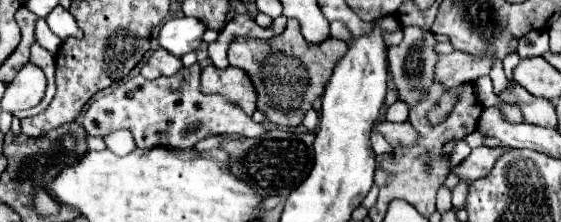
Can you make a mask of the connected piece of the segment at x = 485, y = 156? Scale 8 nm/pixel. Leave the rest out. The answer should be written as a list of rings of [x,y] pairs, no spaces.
[[[482,146],[482,148],[476,148],[476,150],[472,150],[470,152],[470,156],[464,160],[464,162],[460,162],[452,172],[460,178],[460,180],[478,180],[478,178],[484,178],[490,170],[492,170],[492,166],[494,166],[494,162],[498,160],[498,156],[504,152],[506,148],[504,146],[500,146],[500,148],[486,148],[486,146]]]

